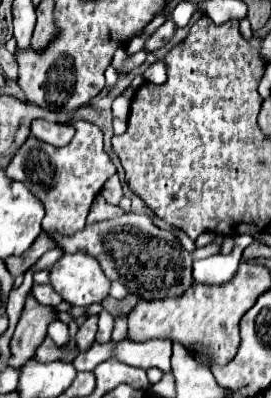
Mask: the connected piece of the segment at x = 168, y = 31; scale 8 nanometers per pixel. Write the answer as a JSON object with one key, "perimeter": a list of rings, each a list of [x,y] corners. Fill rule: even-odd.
{"perimeter":[[[165,21],[157,31],[153,31],[153,33],[147,37],[143,49],[145,49],[145,51],[157,51],[157,49],[161,49],[161,47],[171,39],[173,33],[175,33],[173,21]]]}

